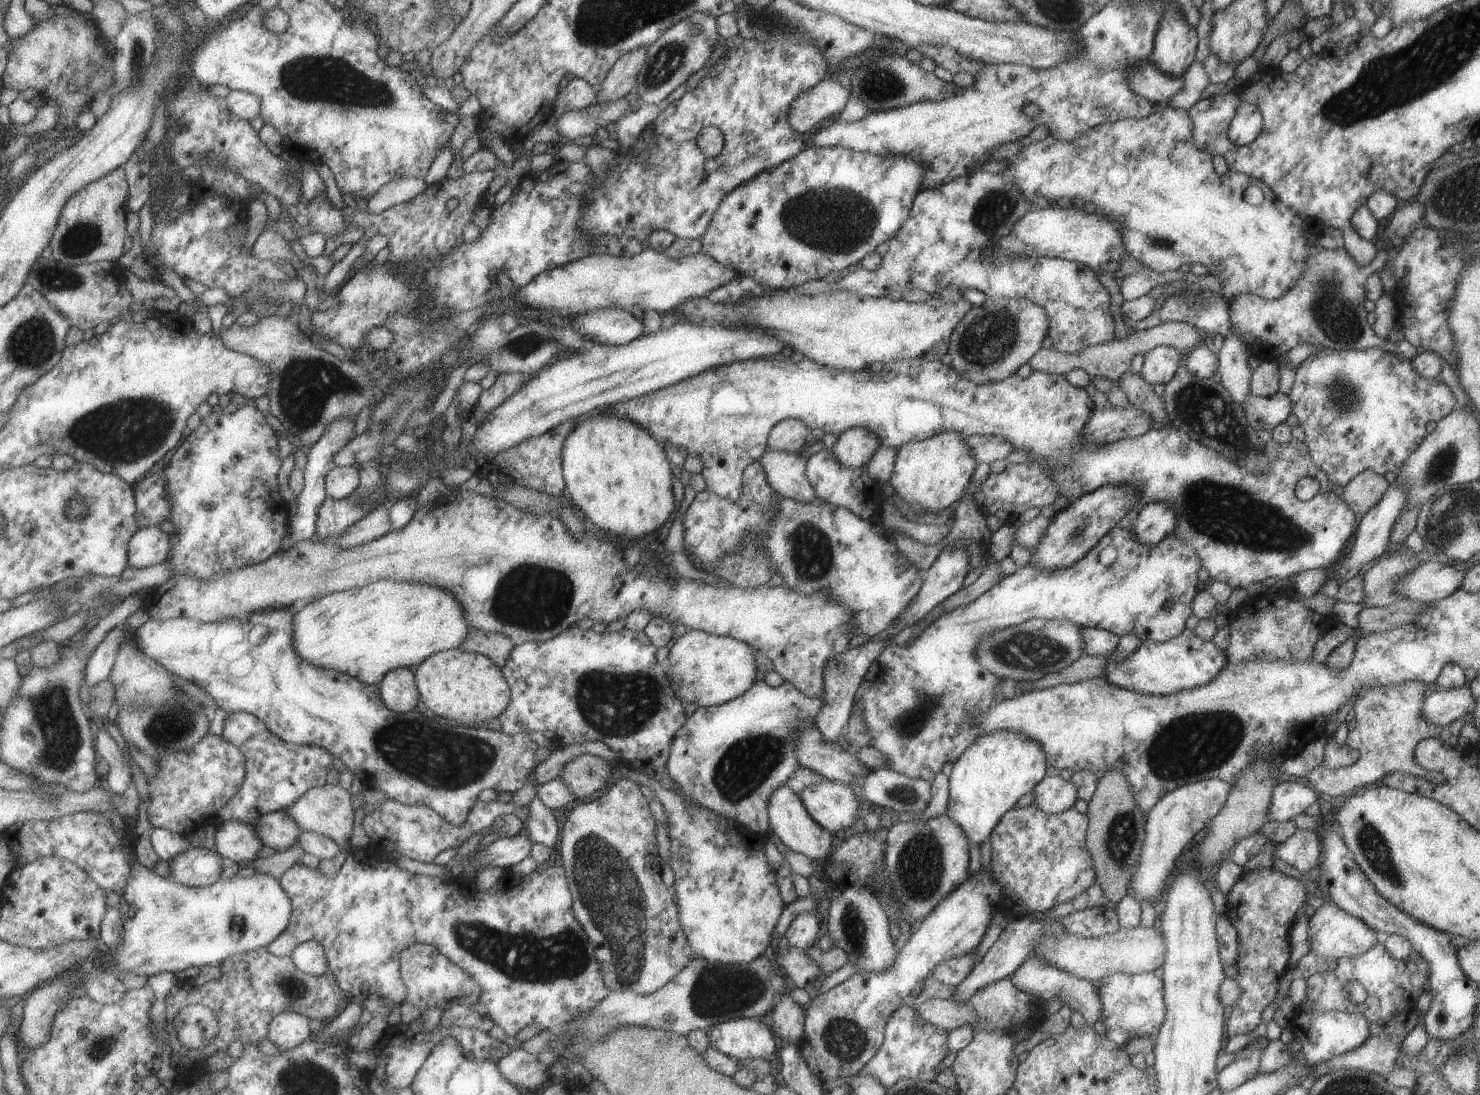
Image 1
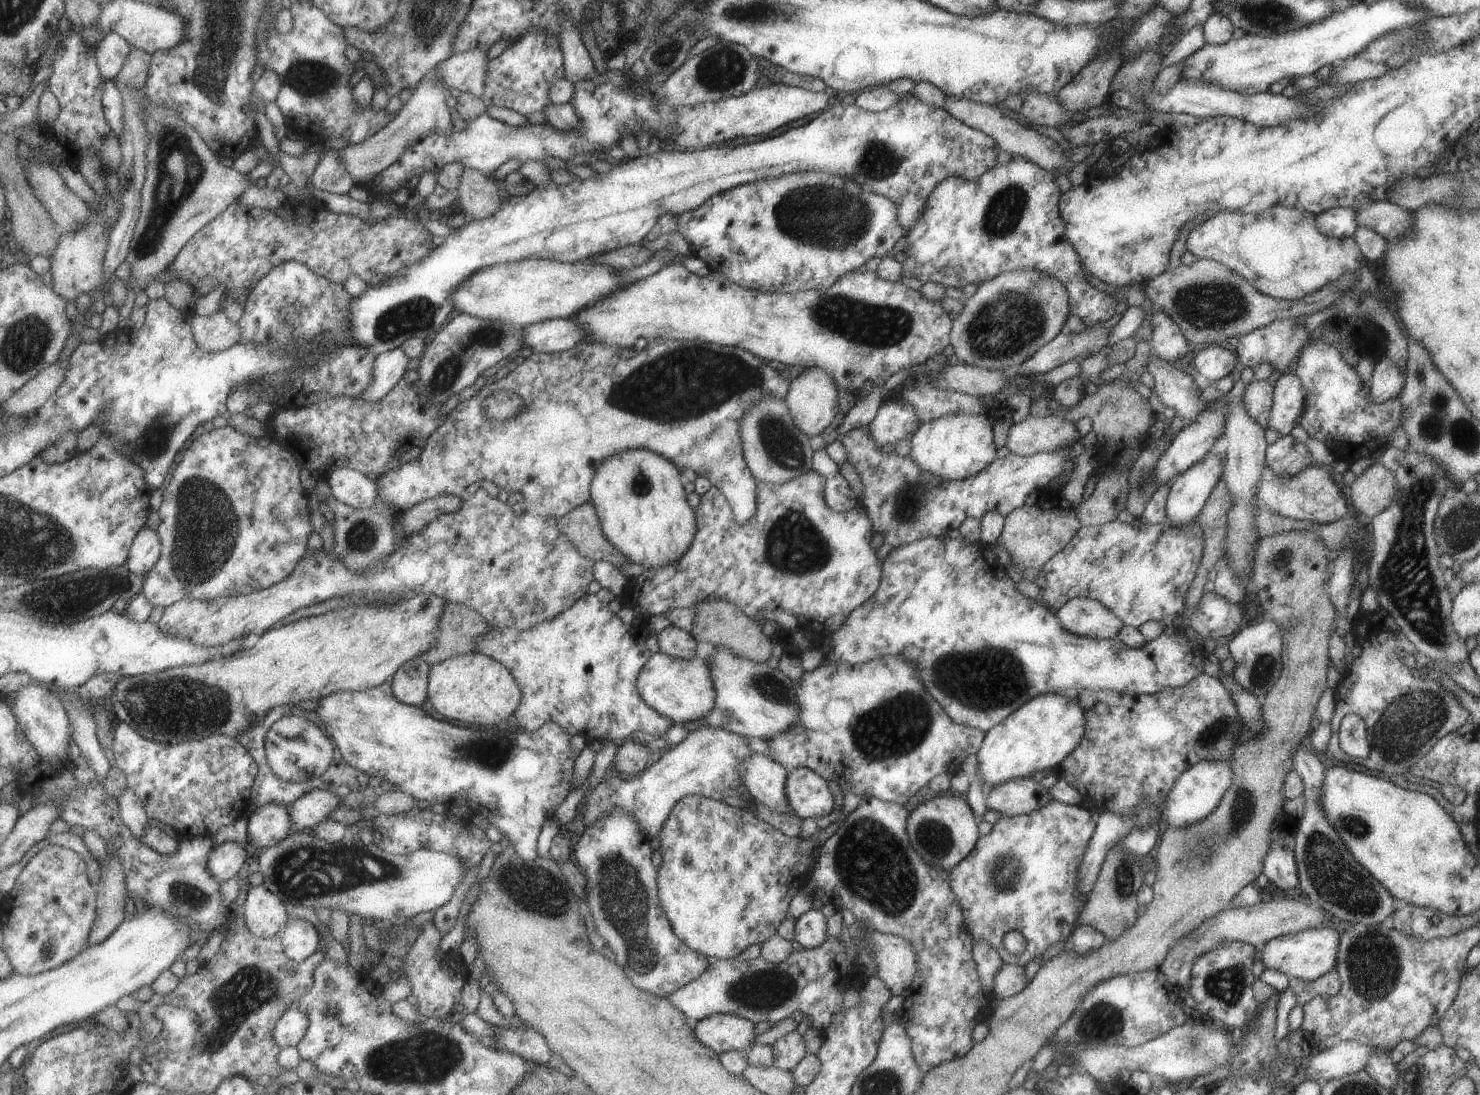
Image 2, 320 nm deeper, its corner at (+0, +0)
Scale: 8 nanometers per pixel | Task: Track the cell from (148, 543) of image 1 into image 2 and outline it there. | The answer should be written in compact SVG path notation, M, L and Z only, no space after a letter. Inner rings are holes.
M144 527L131 548L130 560L126 563L127 569L130 572L147 576L159 563L162 550L162 538L158 532Z

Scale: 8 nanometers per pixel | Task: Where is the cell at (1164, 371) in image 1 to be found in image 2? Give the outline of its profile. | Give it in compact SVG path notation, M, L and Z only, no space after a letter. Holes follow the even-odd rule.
M1153 310L1151 314L1150 348L1165 362L1178 362L1192 347L1181 334L1175 322L1165 312Z

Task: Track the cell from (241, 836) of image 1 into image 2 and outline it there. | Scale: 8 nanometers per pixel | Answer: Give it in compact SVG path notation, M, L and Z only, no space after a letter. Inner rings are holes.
M265 804L249 817L249 843L255 852L276 846L292 831L290 808L283 804Z

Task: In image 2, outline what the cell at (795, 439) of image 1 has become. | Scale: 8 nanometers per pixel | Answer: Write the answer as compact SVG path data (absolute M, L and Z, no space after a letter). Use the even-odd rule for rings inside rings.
M819 368L804 369L799 376L790 380L789 390L785 396L787 412L791 414L791 422L801 434L807 437L819 435L829 427L837 412L837 387L831 376L827 376Z

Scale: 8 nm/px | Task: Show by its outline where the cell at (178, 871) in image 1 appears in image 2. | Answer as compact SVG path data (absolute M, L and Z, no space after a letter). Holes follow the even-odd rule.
M225 841L217 845L211 852L209 865L211 873L218 878L219 883L227 882L239 874L239 870L255 856L252 848L245 850L243 844L237 841Z

